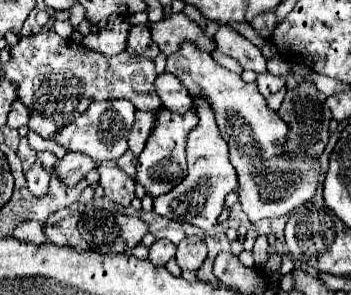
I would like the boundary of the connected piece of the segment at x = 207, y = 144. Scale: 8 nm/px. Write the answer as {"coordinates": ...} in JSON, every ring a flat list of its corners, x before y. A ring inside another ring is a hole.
{"coordinates":[[205,97,195,99,195,111,199,115,199,125,187,137,189,173,173,191,155,199,155,213,173,221,185,221,185,223,201,227,203,231,209,231,217,223,217,217,221,215,227,193,237,189,237,175,235,175,235,167,229,161,229,149,225,139,219,133,219,127,215,123,215,113,209,101]]}

